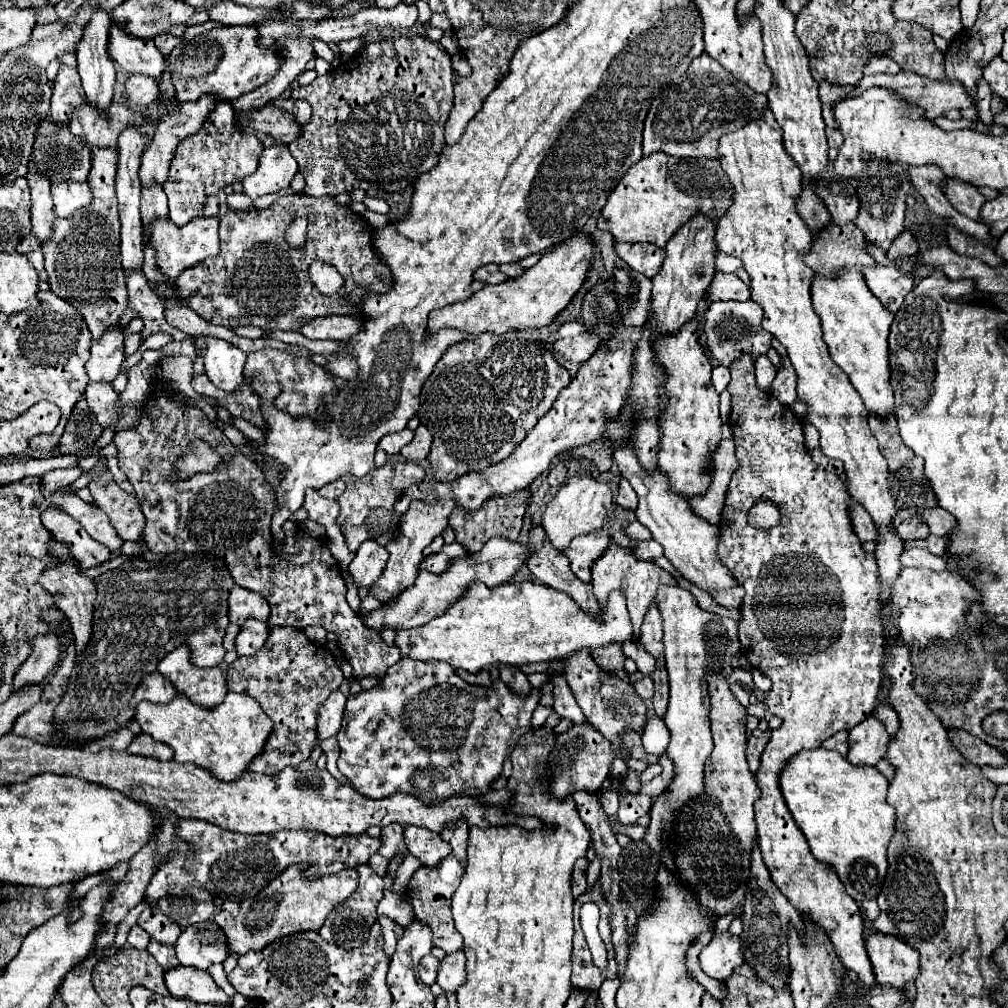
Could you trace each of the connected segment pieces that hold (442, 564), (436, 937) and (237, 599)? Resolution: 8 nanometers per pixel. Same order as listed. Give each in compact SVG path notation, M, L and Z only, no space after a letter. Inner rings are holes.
M437 553L437 555L429 555L429 563L427 559L421 563L421 569L429 569L429 571L435 571L435 573L441 573L447 569L447 557L443 553Z
M457 845L453 849L453 853L449 857L445 857L445 861L441 861L441 865L437 865L437 869L417 869L409 881L407 897L413 905L415 917L425 921L431 927L433 945L441 947L447 953L453 953L463 947L463 939L457 933L457 929L453 925L453 917L451 917L451 895L455 893L463 873L465 873L465 845Z
M235 585L229 595L229 621L241 625L249 617L259 619L259 621L267 621L269 603L259 593L253 593L249 589Z

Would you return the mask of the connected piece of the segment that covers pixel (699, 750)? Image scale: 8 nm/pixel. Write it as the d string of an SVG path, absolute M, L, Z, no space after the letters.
M661 587L657 595L657 607L663 617L663 645L665 645L665 667L669 673L669 683L671 683L671 699L669 699L669 709L665 715L665 725L671 733L671 741L667 747L669 759L677 767L677 775L667 787L665 793L661 793L655 799L653 811L651 811L651 825L647 835L643 837L651 849L661 849L661 833L667 833L667 841L671 843L671 821L675 809L685 805L689 797L695 797L703 789L703 765L713 751L713 739L711 739L711 729L709 729L709 691L707 691L707 681L705 681L705 671L707 669L723 669L725 661L731 661L735 653L739 653L739 641L737 641L737 621L721 621L717 615L707 613L697 607L693 595L681 587Z

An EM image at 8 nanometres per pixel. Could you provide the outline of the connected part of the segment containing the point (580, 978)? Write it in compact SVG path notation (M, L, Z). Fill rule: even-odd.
M597 881L595 889L587 891L585 895L581 895L573 906L574 913L574 929L575 939L573 939L573 975L571 975L571 981L575 987L579 989L599 989L601 983L605 979L613 979L617 977L615 973L615 963L610 962L610 951L613 953L613 947L609 945L609 905L605 905L605 901L601 901L601 885ZM583 903L595 903L601 911L601 919L599 919L599 933L601 933L601 939L605 943L607 951L608 965L605 971L599 971L593 961L591 961L591 953L589 953L589 947L585 943L585 937L583 937L583 931L580 927L580 909Z

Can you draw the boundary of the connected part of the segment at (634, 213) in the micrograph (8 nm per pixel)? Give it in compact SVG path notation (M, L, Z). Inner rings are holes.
M667 153L645 155L607 199L597 227L609 231L615 241L653 243L665 247L667 241L693 217L705 215L715 227L733 203L733 185L717 159L711 157L669 157Z

